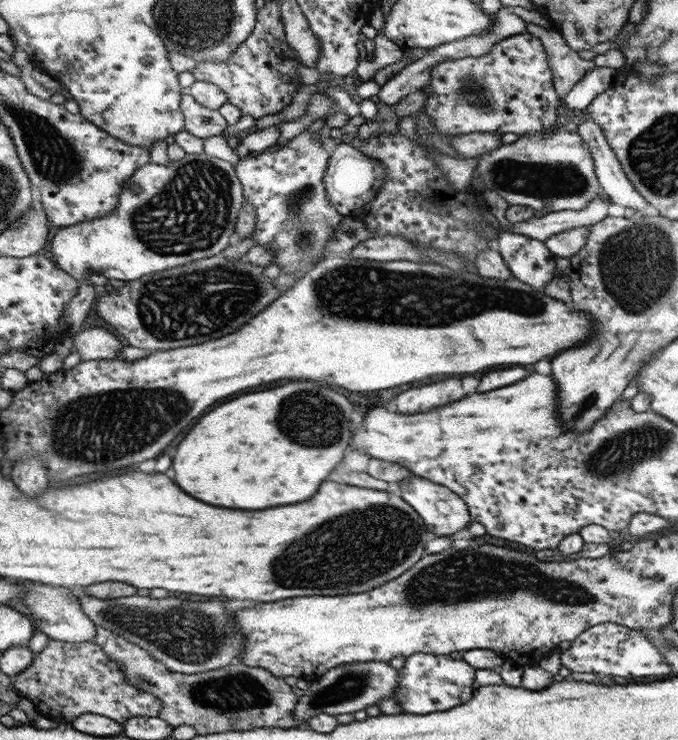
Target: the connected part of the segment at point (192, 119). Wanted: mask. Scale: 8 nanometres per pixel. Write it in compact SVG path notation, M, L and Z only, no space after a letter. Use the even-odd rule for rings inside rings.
M188 92L181 98L181 111L185 115L185 131L203 141L223 135L228 124L224 115L201 106Z

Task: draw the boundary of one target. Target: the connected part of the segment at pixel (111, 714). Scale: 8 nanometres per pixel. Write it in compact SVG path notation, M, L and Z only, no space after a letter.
M50 639L48 645L34 656L33 664L14 677L13 685L20 692L20 696L34 704L38 714L62 723L70 723L82 714L99 714L122 723L132 717L158 717L158 712L161 712L164 706L156 696L147 694L126 681L126 673L120 669L120 663L111 659L105 649L93 640L71 643Z

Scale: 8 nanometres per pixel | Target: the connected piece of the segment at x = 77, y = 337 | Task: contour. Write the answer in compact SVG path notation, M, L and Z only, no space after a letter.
M101 326L86 327L71 337L74 349L80 353L82 361L121 358L121 340L118 340L108 329Z

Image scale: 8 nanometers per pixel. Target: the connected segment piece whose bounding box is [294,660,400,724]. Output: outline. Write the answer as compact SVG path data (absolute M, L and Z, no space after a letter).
M359 662L342 664L330 668L319 678L313 679L312 686L297 702L294 718L298 724L307 724L314 715L326 713L329 715L354 713L357 710L366 710L368 706L376 705L382 699L391 698L398 681L398 671L388 662Z

